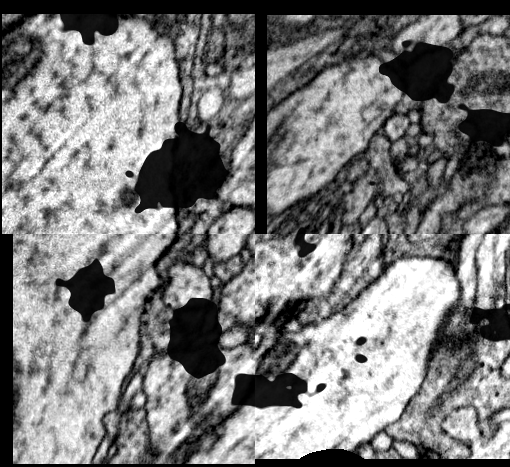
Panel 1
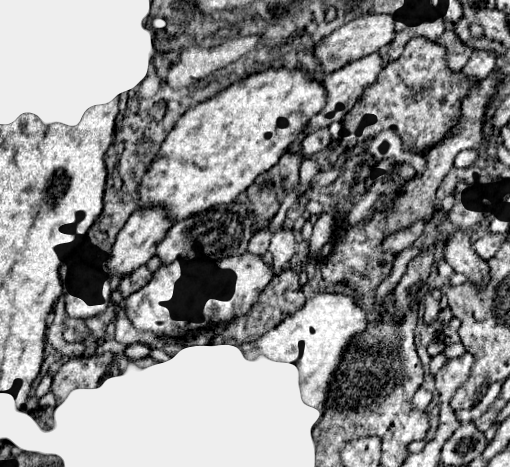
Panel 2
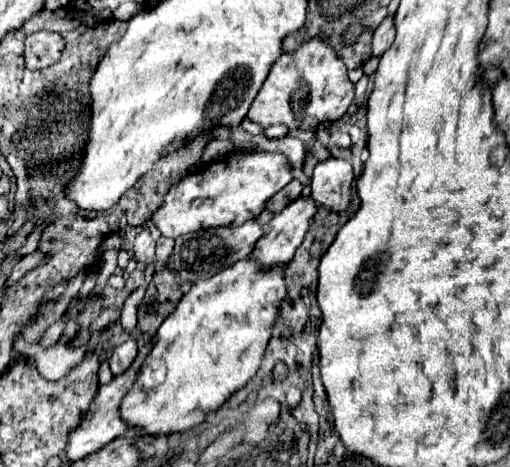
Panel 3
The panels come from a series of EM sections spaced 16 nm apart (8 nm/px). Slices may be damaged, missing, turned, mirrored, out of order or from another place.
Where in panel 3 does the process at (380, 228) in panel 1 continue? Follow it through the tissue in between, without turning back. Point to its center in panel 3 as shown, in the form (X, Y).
(143, 248)

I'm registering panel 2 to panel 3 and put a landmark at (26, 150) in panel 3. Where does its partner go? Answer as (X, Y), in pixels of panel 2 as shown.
(398, 367)

